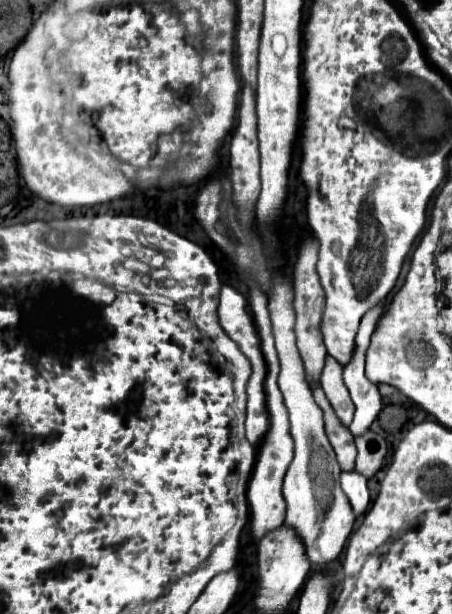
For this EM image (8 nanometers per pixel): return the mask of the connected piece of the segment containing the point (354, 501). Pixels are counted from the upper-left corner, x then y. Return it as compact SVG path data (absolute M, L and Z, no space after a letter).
M356 471L342 473L340 477L340 487L344 495L348 497L348 503L352 505L356 515L362 515L368 509L370 503L370 493L368 493L368 481L364 475L358 475Z

